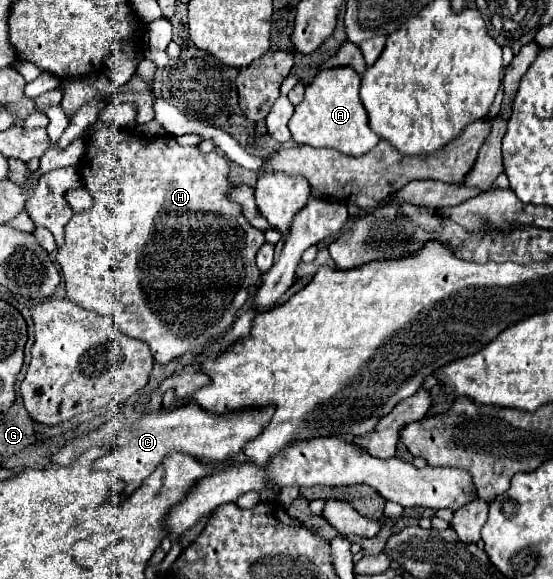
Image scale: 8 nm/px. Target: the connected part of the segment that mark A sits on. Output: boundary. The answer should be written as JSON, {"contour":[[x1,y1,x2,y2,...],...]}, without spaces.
{"contour":[[330,68,316,74,316,78,306,86,304,100,296,106,288,128,298,144,308,144,314,148,330,146,350,156,362,156,380,142,380,136,370,130,368,114,358,96,360,74,352,68]]}

